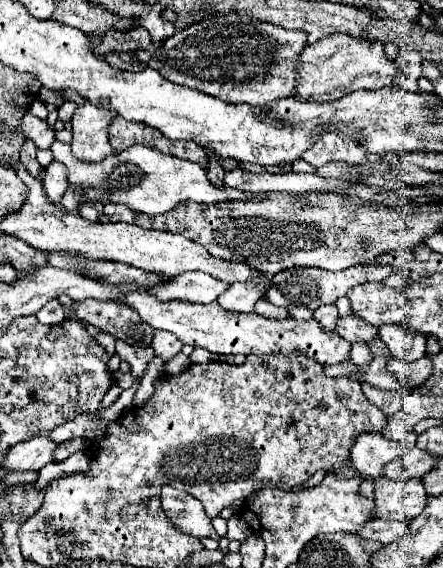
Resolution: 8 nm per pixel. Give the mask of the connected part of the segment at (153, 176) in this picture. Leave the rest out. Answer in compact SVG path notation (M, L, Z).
M55 140L51 144L51 152L57 162L67 166L69 184L83 186L85 200L99 202L99 204L121 202L127 208L131 208L135 212L149 214L149 216L165 214L171 208L175 208L175 204L185 202L185 200L209 204L209 202L227 202L227 200L245 200L245 202L247 200L263 200L267 196L263 192L243 192L243 190L229 188L229 186L219 188L209 182L207 170L201 164L163 154L151 146L131 146L99 164L79 162L71 154L69 144L59 142L59 140Z

